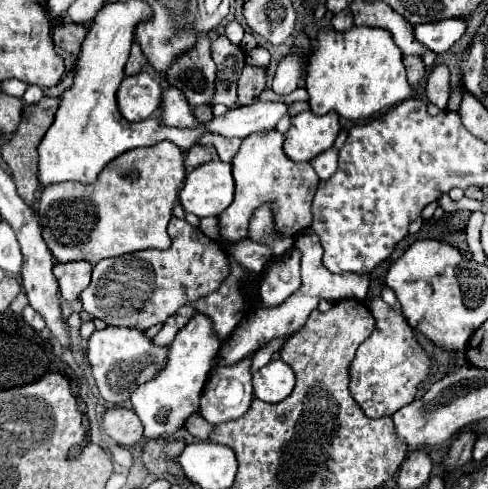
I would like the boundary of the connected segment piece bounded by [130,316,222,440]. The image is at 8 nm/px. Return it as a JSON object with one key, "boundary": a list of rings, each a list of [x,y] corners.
{"boundary":[[[194,316],[182,332],[178,332],[176,340],[168,346],[168,362],[156,374],[156,378],[138,386],[130,400],[132,408],[144,424],[144,438],[164,438],[174,436],[186,424],[186,420],[198,412],[200,408],[200,394],[208,380],[210,370],[214,368],[216,354],[222,346],[222,340],[214,336],[214,324],[206,320],[206,316]]]}

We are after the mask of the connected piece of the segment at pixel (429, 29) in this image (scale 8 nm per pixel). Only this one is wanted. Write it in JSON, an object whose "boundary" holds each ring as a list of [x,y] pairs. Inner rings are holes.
{"boundary":[[[448,18],[442,22],[426,22],[414,26],[414,36],[432,52],[442,54],[466,32],[468,18]]]}

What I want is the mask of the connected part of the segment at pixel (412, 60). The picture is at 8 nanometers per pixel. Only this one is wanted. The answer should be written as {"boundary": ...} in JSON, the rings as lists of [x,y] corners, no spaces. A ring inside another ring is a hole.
{"boundary":[[[404,56],[404,66],[406,66],[406,72],[408,72],[408,84],[412,88],[416,88],[420,84],[420,80],[426,78],[424,62],[418,56]]]}

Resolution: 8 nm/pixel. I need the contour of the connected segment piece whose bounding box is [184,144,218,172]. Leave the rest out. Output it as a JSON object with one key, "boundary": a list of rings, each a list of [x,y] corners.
{"boundary":[[[194,144],[194,146],[188,150],[188,156],[186,156],[184,164],[186,164],[186,170],[190,172],[190,170],[194,170],[196,166],[206,164],[206,162],[210,162],[210,160],[214,160],[214,158],[218,158],[214,146],[198,146],[198,144]]]}

